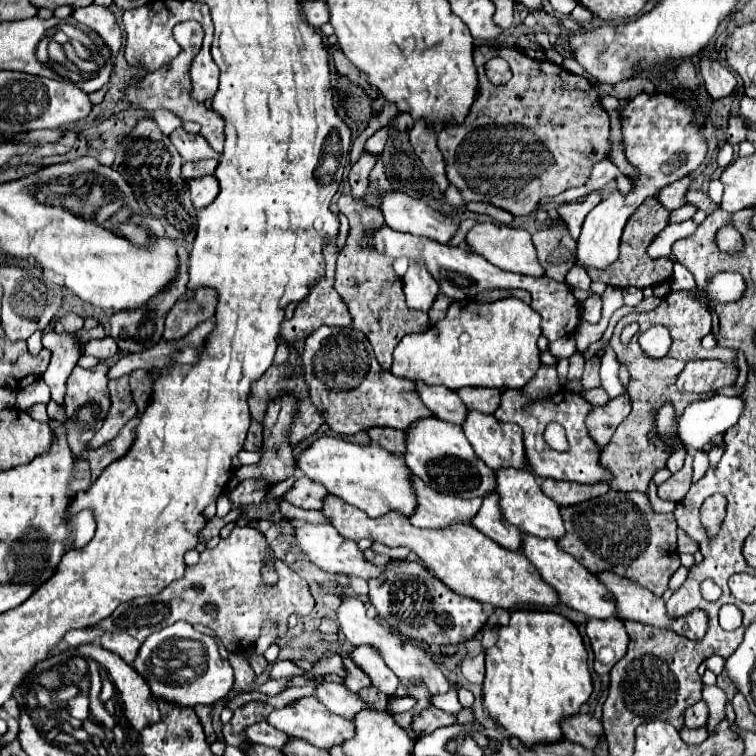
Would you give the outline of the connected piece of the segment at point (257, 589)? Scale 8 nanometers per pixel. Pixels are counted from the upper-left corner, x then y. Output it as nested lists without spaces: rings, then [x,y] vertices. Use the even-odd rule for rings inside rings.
[[[234,527],[230,537],[222,539],[214,549],[206,549],[200,553],[200,561],[192,567],[186,567],[186,575],[174,583],[170,583],[162,593],[132,599],[128,603],[122,603],[108,619],[100,621],[96,627],[88,629],[76,629],[70,631],[64,641],[68,641],[72,647],[84,645],[84,643],[98,643],[100,635],[106,631],[126,631],[138,641],[144,641],[154,631],[160,631],[162,627],[168,627],[180,619],[188,623],[202,623],[214,629],[214,633],[222,639],[226,649],[230,653],[242,653],[260,635],[260,625],[264,619],[276,619],[278,635],[282,637],[288,629],[286,621],[292,613],[296,615],[308,615],[314,609],[314,599],[310,595],[308,583],[292,571],[286,563],[276,561],[274,567],[278,571],[278,583],[268,587],[262,583],[260,569],[262,561],[266,557],[268,541],[262,533],[250,527]],[[206,605],[216,607],[216,615],[208,615],[204,611]]]

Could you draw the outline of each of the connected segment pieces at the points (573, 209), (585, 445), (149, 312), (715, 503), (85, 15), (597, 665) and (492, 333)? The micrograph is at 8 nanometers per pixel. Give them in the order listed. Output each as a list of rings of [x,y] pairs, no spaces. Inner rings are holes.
[[[593,191],[587,196],[586,200],[578,199],[575,202],[564,203],[557,208],[559,215],[566,221],[570,234],[574,239],[578,239],[586,215],[601,200],[600,193]]]
[[[504,391],[502,393],[502,403],[498,411],[494,413],[496,419],[516,423],[524,431],[524,445],[526,445],[526,459],[530,463],[530,471],[538,477],[552,477],[552,479],[562,479],[562,481],[574,481],[574,483],[602,483],[612,479],[612,473],[600,465],[600,447],[596,441],[590,437],[586,429],[586,415],[592,409],[592,405],[574,391],[558,391],[552,399],[528,399],[522,395],[522,391]],[[548,423],[560,423],[566,429],[566,437],[570,441],[570,451],[560,453],[554,451],[546,441],[544,441],[544,427]]]
[[[180,247],[178,249],[178,261],[180,261],[180,267],[178,267],[178,277],[176,277],[176,283],[166,291],[166,293],[160,293],[156,295],[144,309],[138,309],[138,311],[124,311],[124,313],[116,313],[112,319],[110,319],[110,337],[116,341],[116,345],[120,347],[120,351],[128,351],[128,353],[138,353],[138,351],[144,351],[152,345],[156,345],[160,339],[162,339],[162,333],[164,333],[164,319],[166,319],[166,313],[172,309],[172,305],[186,293],[186,285],[188,285],[188,273],[186,273],[186,251]]]
[[[712,495],[704,501],[700,517],[702,517],[702,523],[710,535],[718,533],[718,527],[726,515],[726,503],[727,501],[722,495]]]
[[[88,5],[88,7],[80,7],[72,13],[72,17],[82,23],[88,25],[90,29],[94,29],[112,49],[112,53],[116,55],[122,47],[122,29],[114,17],[114,13],[108,7],[100,7],[100,5]]]
[[[590,619],[586,631],[594,651],[594,671],[600,675],[610,673],[628,649],[628,633],[624,623],[618,619]]]
[[[508,297],[496,303],[452,303],[446,317],[418,335],[406,335],[396,351],[392,373],[410,381],[422,381],[426,385],[444,385],[452,391],[460,387],[496,387],[496,389],[522,389],[540,367],[540,349],[536,339],[540,337],[540,315],[520,299]]]

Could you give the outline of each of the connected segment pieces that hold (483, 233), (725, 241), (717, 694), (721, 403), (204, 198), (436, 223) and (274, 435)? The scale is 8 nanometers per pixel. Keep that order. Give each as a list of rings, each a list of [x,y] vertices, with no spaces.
[[[476,223],[472,233],[466,235],[466,243],[472,247],[474,253],[482,255],[486,261],[490,261],[492,265],[504,271],[512,271],[528,277],[544,277],[544,267],[540,267],[540,261],[536,257],[532,235],[524,229],[514,229],[502,223]]]
[[[732,225],[723,226],[717,234],[716,244],[723,252],[735,254],[744,248],[744,241]]]
[[[704,687],[702,691],[704,695],[704,701],[708,703],[708,709],[710,709],[710,717],[708,717],[708,735],[712,735],[716,731],[716,725],[720,721],[726,719],[726,693],[720,689],[720,687]]]
[[[718,393],[712,399],[690,403],[680,417],[680,439],[688,449],[700,449],[714,435],[734,427],[744,411],[744,399]]]
[[[216,177],[192,179],[192,181],[188,181],[188,187],[190,187],[192,203],[196,209],[208,207],[208,203],[212,203],[216,199],[216,195],[220,193],[220,185],[218,185]]]
[[[392,191],[392,193],[380,193],[382,197],[382,213],[388,223],[388,227],[396,231],[406,231],[412,235],[428,237],[438,243],[450,243],[452,237],[456,235],[460,221],[454,217],[446,217],[438,213],[436,209],[430,209],[424,201]]]
[[[290,393],[280,395],[278,399],[270,401],[266,419],[264,419],[264,443],[262,443],[262,459],[256,465],[244,465],[236,471],[236,475],[240,477],[240,481],[248,479],[248,477],[268,477],[268,481],[274,485],[288,479],[290,475],[296,473],[296,465],[294,465],[294,455],[292,455],[292,447],[288,443],[288,429],[292,423],[292,417],[296,413],[296,399]]]

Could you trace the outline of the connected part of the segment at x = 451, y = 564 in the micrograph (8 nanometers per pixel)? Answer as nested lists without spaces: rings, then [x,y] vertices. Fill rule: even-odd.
[[[330,495],[324,501],[322,513],[330,517],[332,525],[346,539],[360,541],[368,537],[390,547],[408,547],[434,571],[434,575],[442,583],[446,583],[458,595],[476,599],[480,603],[490,603],[502,609],[554,607],[560,603],[556,589],[552,589],[548,583],[544,583],[544,579],[540,579],[536,567],[532,567],[532,563],[528,563],[528,559],[522,553],[514,553],[500,547],[496,541],[482,535],[472,525],[454,523],[448,529],[418,529],[410,525],[408,517],[398,515],[396,511],[372,519],[364,515],[364,511],[344,503],[334,495]]]

